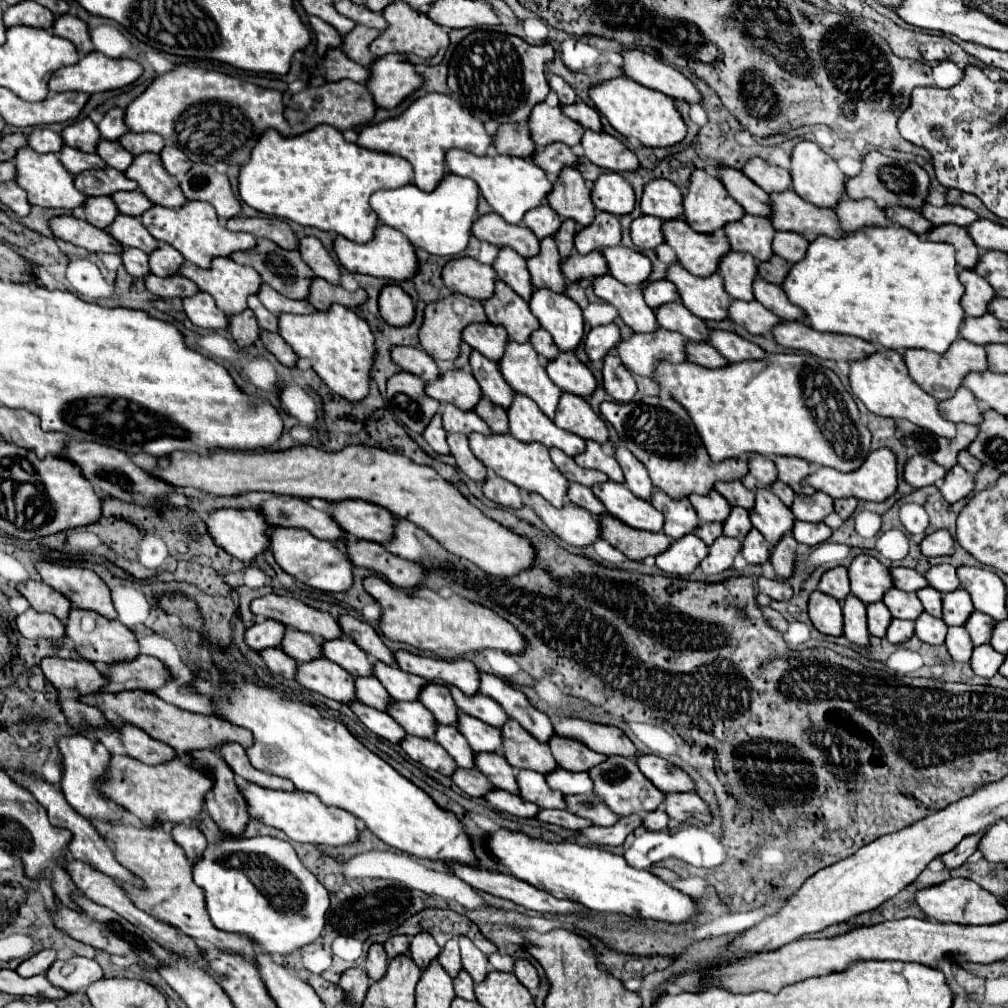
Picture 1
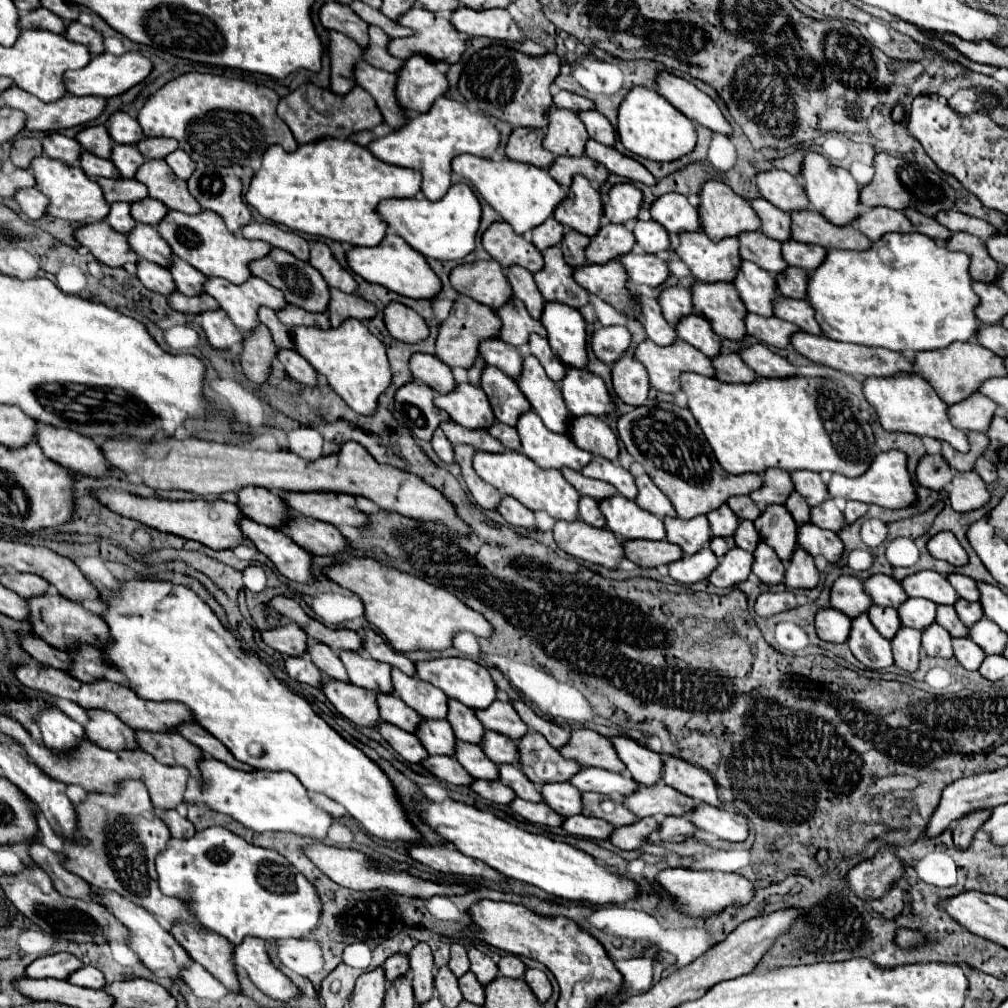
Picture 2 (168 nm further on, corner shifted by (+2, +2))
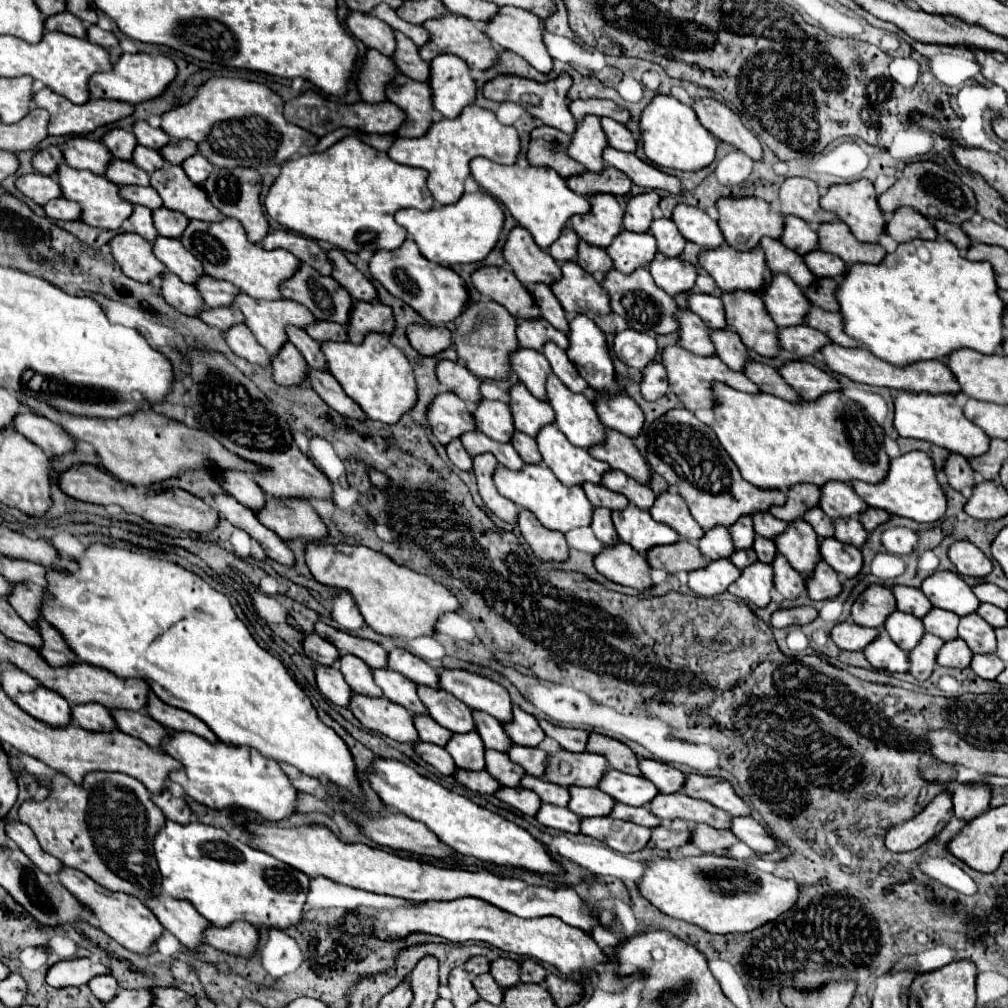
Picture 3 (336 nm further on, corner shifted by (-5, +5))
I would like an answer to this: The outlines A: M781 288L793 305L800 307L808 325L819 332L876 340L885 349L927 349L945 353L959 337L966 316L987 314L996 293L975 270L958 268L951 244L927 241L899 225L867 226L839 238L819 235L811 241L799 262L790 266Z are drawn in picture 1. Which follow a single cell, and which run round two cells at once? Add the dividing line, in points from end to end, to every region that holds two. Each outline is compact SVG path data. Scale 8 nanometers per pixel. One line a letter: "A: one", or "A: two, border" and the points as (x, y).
A: two, border (959, 269), (957, 277), (964, 289), (959, 303), (966, 315)

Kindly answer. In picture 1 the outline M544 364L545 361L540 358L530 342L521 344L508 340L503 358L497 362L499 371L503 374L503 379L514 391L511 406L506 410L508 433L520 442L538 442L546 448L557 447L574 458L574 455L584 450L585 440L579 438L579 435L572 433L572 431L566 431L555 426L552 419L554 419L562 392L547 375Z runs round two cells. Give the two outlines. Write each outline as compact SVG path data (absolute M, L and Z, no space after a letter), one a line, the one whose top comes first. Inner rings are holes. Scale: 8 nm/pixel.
M508 340L503 352L503 358L497 362L499 371L503 374L503 379L513 388L513 391L523 394L535 401L541 412L547 415L548 418L554 419L562 392L561 389L551 381L549 375L547 375L544 364L545 361L540 358L540 355L538 355L535 348L530 345L530 342L521 344L513 340Z
M513 393L511 406L506 410L508 433L520 442L542 443L546 448L557 447L571 458L584 450L585 440L579 435L555 426L555 422L540 411L529 397Z

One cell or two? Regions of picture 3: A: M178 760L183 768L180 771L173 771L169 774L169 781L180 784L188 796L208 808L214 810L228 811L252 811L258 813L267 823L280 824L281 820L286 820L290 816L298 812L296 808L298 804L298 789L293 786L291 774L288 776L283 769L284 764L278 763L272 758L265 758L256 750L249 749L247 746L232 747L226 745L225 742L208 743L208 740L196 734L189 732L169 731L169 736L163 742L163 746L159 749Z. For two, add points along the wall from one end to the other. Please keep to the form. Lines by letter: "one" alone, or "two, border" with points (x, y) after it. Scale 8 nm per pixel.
A: one

